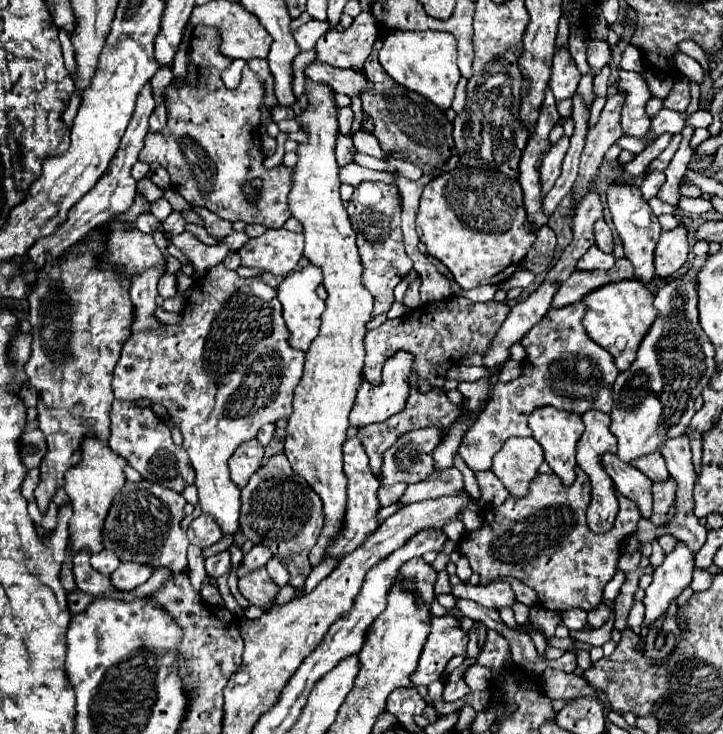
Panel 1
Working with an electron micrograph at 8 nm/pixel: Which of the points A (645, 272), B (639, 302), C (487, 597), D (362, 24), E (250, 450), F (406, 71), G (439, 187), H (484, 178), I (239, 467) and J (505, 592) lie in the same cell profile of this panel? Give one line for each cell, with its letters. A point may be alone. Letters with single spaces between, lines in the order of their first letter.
A
B
C J
D
E I
F
G H

